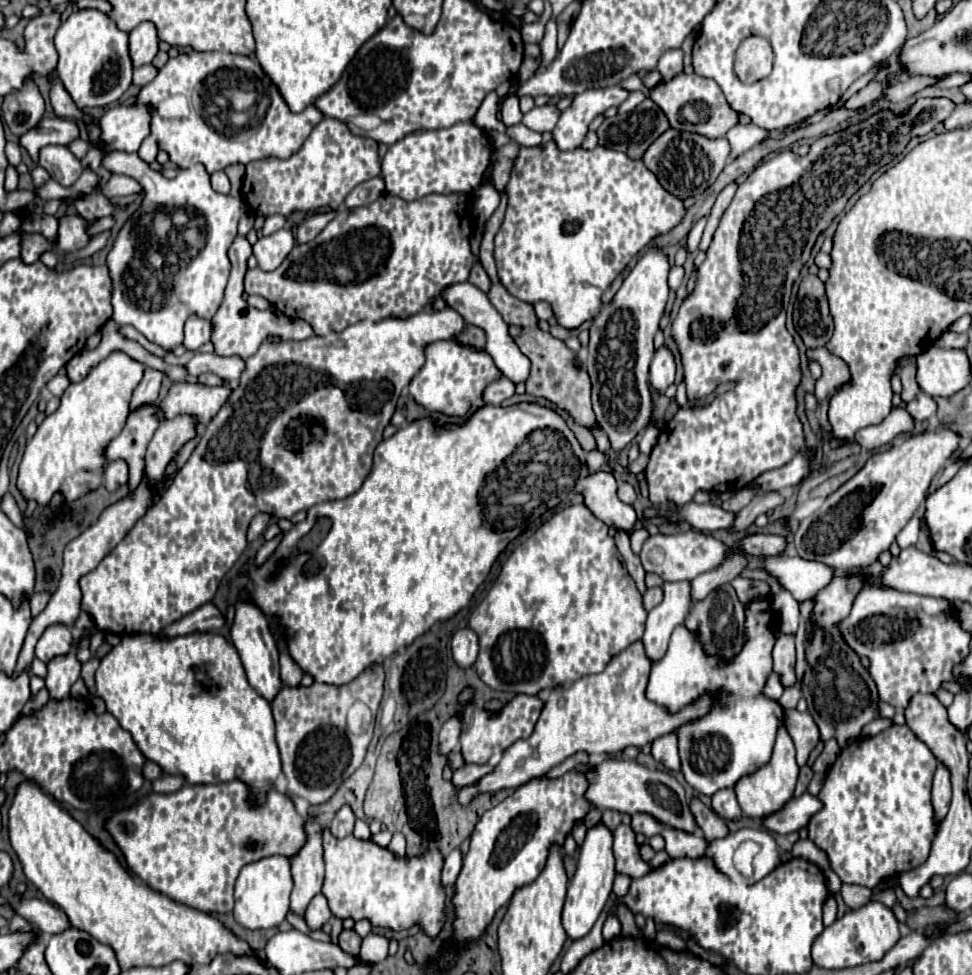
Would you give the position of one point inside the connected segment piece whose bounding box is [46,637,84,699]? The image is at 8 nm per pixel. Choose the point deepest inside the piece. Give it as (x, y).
(63, 670)

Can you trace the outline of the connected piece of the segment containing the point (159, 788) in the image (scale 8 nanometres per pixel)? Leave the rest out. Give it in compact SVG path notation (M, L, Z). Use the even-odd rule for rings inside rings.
M166 775L166 777L160 777L160 779L154 781L154 791L156 791L156 793L174 793L174 791L178 791L184 783L186 783L184 777Z

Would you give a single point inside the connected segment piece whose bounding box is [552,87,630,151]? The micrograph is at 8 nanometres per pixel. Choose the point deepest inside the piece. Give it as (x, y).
(573, 124)

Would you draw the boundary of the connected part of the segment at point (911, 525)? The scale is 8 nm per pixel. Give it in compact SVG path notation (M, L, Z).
M915 514L896 537L896 541L901 549L915 545L920 533L919 515Z

